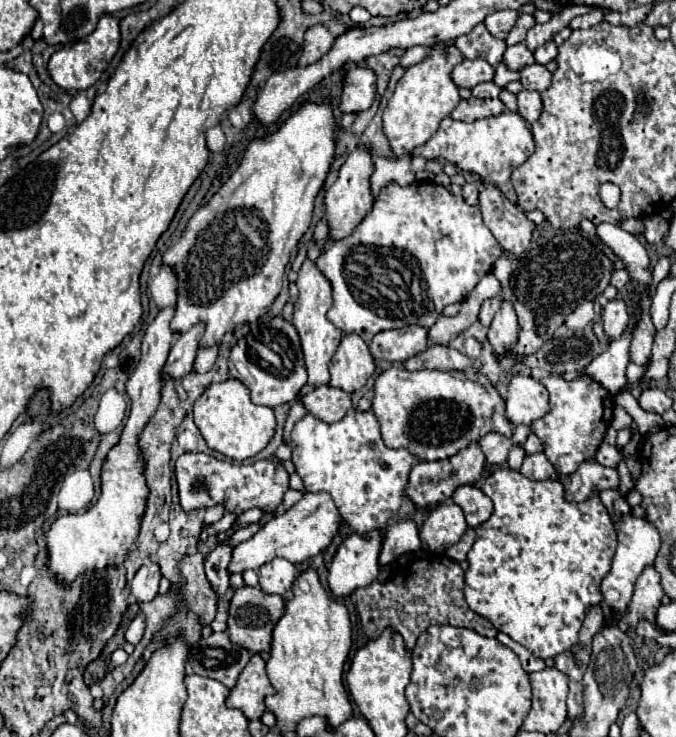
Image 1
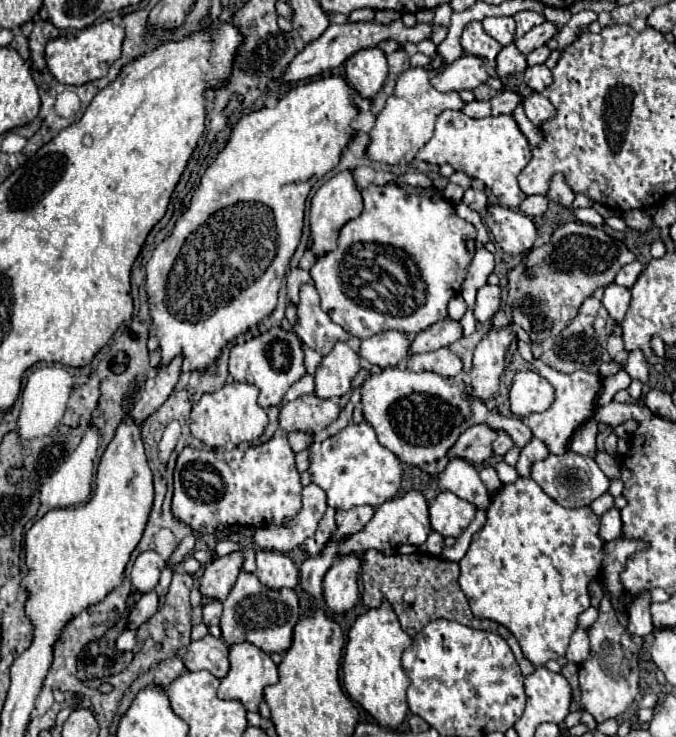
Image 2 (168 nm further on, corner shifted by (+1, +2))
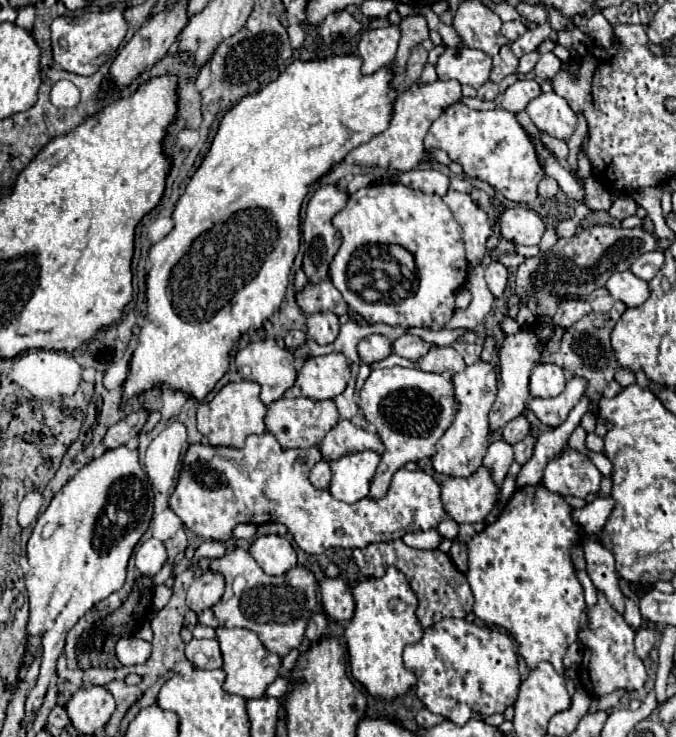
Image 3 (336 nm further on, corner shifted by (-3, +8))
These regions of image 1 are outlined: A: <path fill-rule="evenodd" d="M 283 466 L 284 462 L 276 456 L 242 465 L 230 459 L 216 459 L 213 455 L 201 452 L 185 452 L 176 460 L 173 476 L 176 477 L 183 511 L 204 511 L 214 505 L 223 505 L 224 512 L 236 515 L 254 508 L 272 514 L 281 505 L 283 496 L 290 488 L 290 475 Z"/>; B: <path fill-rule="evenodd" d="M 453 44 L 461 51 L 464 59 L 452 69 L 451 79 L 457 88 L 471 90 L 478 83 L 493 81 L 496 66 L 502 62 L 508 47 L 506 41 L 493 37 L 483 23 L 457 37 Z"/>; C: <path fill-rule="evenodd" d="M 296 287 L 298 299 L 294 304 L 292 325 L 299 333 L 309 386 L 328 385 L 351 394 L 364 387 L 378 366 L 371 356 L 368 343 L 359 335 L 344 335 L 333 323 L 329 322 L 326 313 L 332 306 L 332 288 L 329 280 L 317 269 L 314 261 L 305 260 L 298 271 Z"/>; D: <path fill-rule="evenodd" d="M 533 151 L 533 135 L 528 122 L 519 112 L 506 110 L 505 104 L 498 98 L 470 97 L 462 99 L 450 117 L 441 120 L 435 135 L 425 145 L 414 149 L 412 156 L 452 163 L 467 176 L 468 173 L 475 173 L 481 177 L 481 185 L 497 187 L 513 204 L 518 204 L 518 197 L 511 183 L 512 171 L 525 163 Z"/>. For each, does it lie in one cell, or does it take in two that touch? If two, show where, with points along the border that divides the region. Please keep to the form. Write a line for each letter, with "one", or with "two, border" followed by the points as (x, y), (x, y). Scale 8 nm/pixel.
A: one
B: two, border (464, 58), (484, 58), (495, 68)
C: two, border (344, 335), (330, 358), (327, 368), (329, 374), (328, 383)
D: two, border (506, 111), (472, 121), (459, 120), (452, 118), (450, 115)

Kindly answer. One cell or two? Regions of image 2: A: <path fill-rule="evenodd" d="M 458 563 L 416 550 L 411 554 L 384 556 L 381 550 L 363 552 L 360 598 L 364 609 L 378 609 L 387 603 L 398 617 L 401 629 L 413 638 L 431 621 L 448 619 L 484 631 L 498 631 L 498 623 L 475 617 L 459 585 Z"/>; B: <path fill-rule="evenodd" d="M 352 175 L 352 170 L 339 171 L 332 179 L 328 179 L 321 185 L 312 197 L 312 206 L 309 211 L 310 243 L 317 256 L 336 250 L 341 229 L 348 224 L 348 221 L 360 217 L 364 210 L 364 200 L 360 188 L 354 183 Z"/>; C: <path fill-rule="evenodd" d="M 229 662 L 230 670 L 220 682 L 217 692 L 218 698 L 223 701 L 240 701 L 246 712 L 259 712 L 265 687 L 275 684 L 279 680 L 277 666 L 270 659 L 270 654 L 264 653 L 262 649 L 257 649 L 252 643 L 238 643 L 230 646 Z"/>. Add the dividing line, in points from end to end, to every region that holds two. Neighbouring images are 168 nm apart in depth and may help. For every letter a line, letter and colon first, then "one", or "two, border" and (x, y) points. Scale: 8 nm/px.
A: one
B: one
C: one

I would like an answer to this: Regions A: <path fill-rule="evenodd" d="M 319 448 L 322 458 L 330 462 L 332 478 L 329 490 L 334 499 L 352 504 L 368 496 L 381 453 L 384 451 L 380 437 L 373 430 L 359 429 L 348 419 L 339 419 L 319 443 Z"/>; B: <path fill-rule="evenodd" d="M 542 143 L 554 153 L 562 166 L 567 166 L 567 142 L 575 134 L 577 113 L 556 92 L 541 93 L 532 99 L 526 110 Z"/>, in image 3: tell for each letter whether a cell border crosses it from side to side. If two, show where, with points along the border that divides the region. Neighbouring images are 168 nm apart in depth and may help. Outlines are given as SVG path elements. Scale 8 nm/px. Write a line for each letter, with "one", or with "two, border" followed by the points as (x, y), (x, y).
A: two, border (380, 454), (373, 450), (364, 450), (348, 453), (330, 462)
B: two, border (538, 132), (552, 137), (566, 142)

